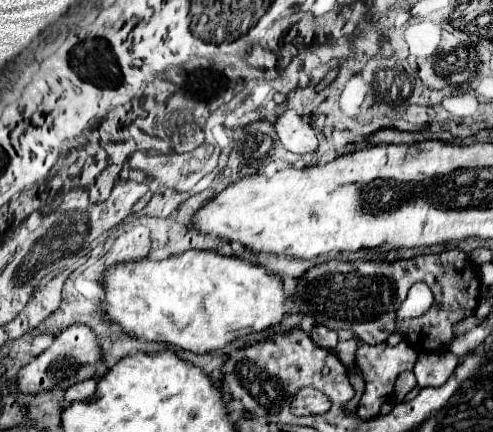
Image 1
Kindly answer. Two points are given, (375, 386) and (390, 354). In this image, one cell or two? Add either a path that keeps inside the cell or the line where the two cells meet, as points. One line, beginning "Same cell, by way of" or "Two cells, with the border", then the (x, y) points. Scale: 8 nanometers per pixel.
Same cell, by way of (387, 371)

